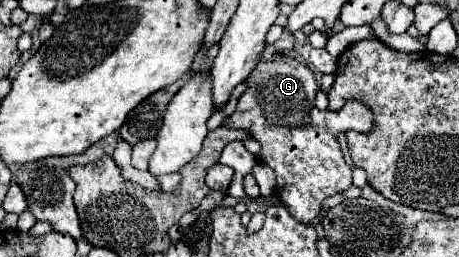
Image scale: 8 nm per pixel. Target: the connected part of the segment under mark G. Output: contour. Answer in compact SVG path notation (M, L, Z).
M292 57L282 61L258 61L256 69L248 75L248 81L254 83L242 93L238 107L232 117L226 119L226 125L248 129L250 135L260 141L262 149L258 159L274 169L278 199L298 223L308 225L320 215L324 199L352 187L352 169L346 165L340 151L338 133L358 131L358 127L370 127L371 130L375 115L358 101L354 101L352 111L320 111L314 103L314 97L320 91L314 73Z

